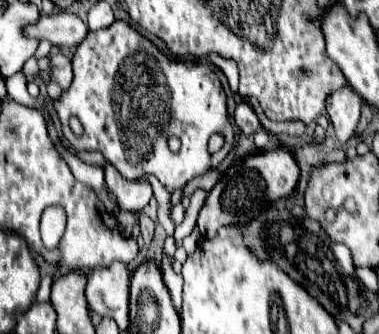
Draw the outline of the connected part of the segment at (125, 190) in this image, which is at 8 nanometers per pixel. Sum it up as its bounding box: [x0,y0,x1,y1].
[103,162,153,212]

